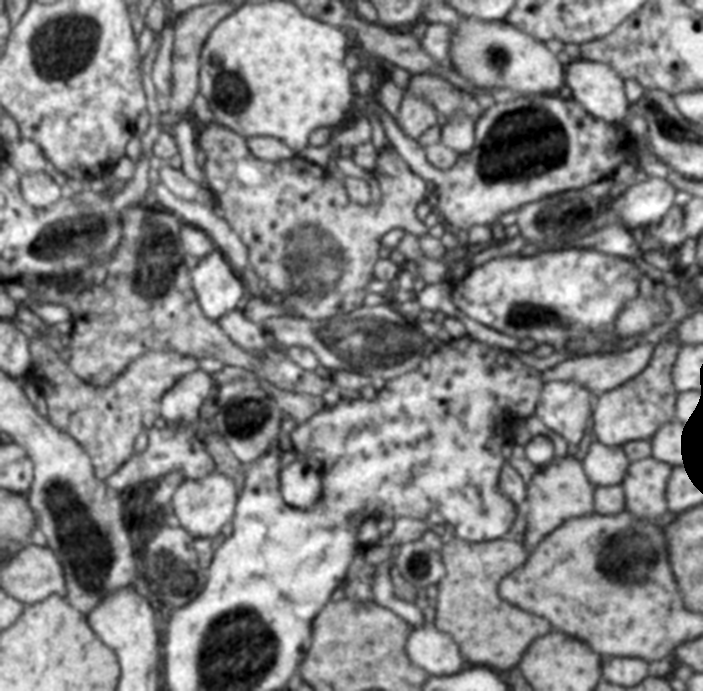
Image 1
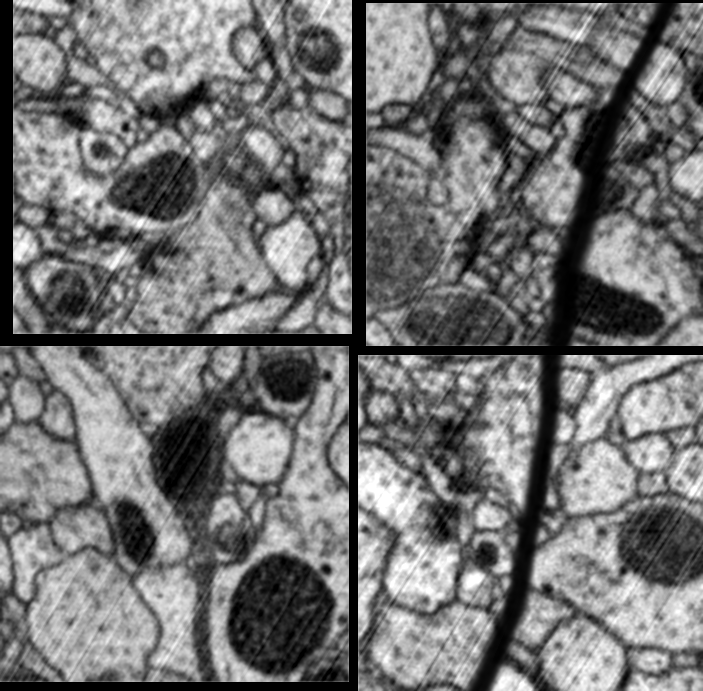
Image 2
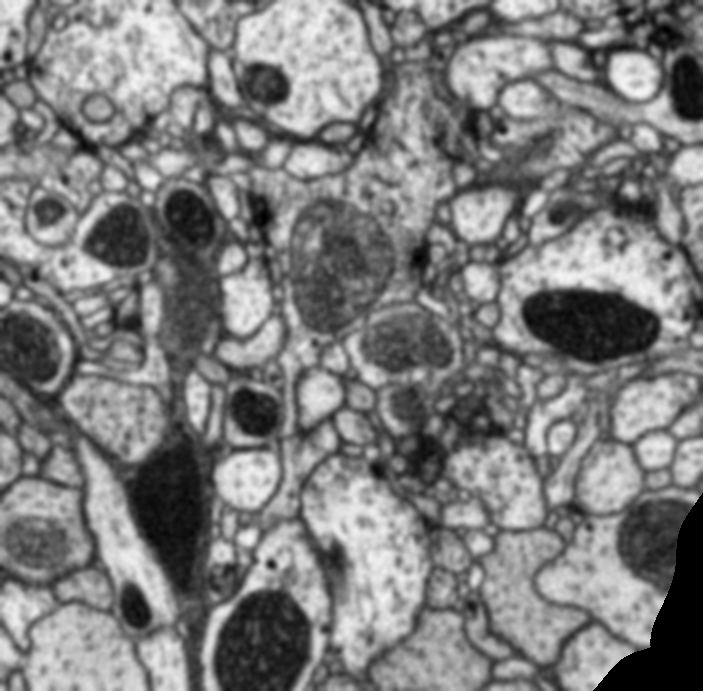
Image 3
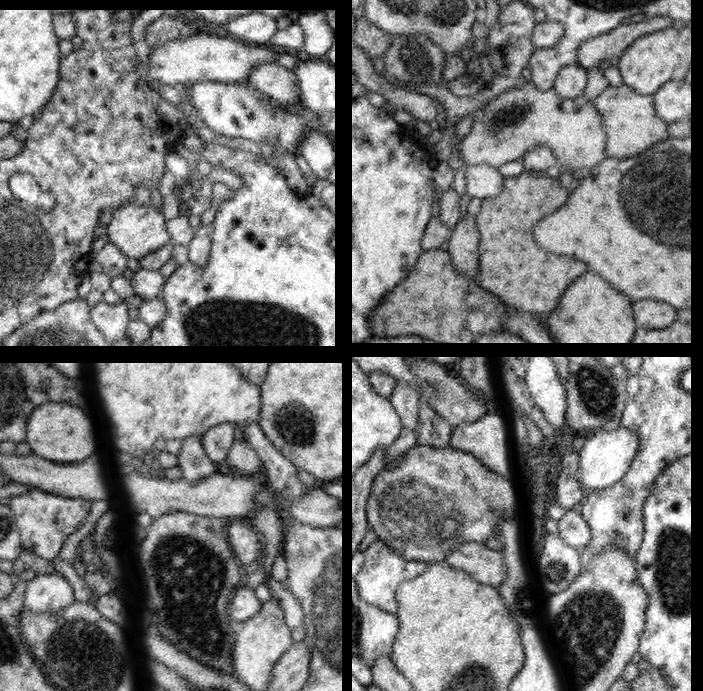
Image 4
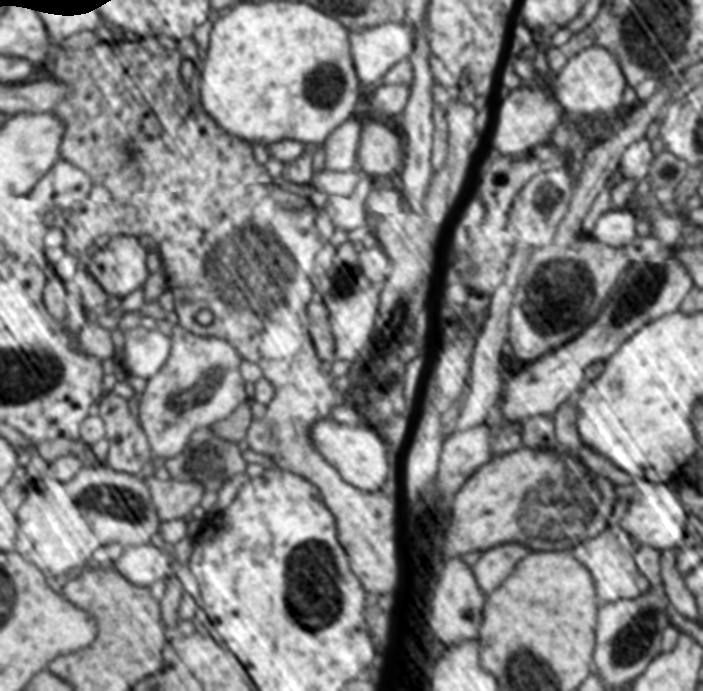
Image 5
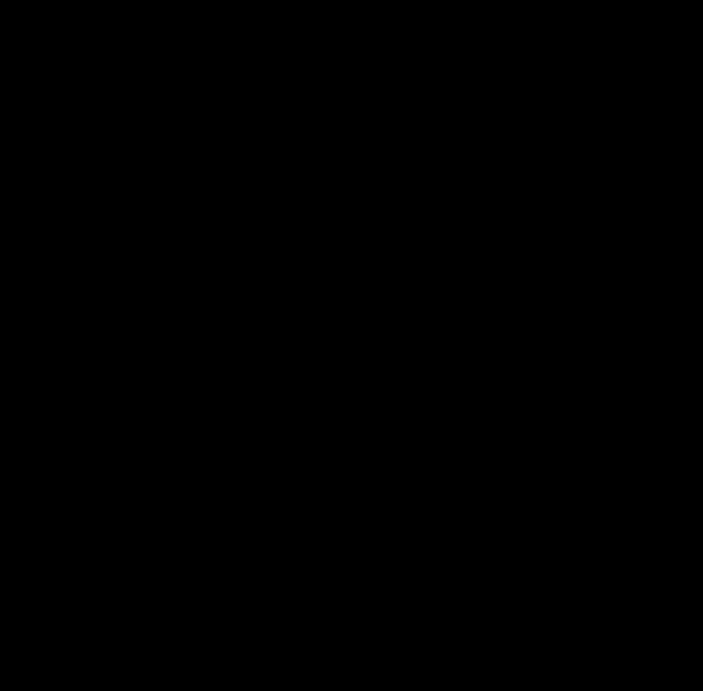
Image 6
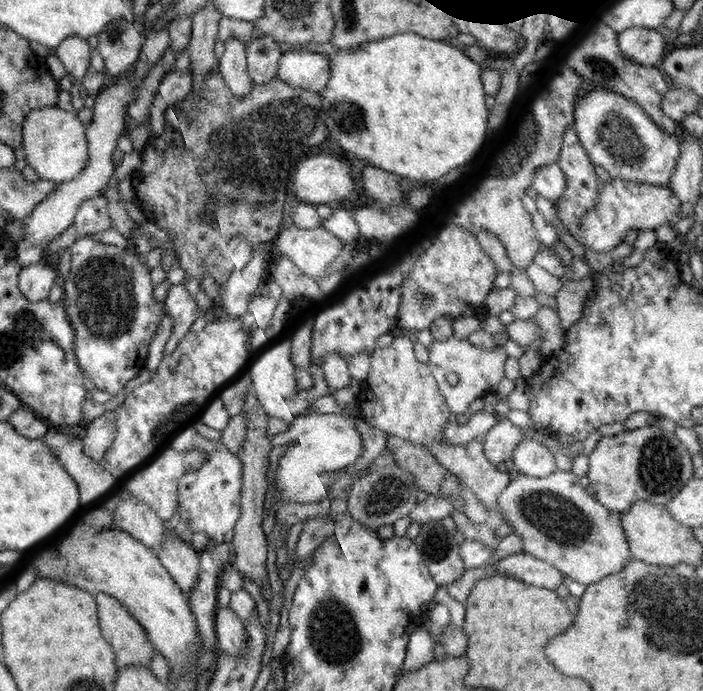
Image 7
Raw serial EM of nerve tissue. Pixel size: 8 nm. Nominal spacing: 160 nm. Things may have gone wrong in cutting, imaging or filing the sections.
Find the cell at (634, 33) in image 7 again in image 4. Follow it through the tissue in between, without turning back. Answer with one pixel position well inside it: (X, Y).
(255, 27)

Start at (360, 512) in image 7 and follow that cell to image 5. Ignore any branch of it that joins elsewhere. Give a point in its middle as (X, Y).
(207, 460)

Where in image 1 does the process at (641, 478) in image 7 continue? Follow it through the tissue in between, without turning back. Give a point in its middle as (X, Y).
(632, 412)

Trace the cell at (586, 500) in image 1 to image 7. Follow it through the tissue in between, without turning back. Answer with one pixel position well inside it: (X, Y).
(654, 537)

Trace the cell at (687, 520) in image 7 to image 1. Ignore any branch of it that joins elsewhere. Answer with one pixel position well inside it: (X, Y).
(606, 466)

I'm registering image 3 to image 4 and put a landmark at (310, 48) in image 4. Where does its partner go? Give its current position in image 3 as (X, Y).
(637, 39)

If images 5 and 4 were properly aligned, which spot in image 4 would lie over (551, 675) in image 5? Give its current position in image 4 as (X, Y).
(454, 684)

